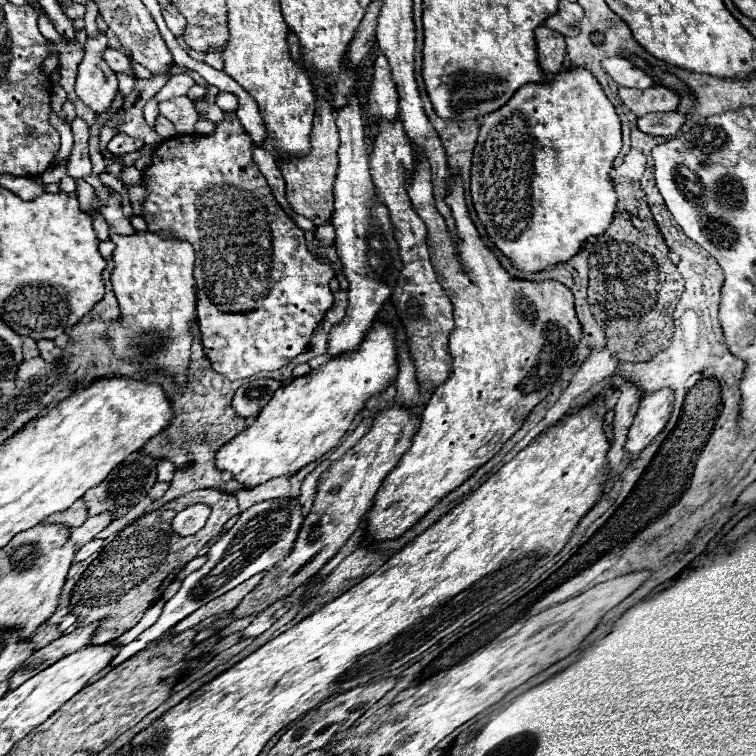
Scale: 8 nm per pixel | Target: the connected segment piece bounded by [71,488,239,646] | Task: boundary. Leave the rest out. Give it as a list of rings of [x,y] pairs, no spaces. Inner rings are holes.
[[[197,490],[197,492],[189,492],[187,496],[179,496],[171,502],[167,502],[165,506],[153,510],[153,512],[147,512],[143,514],[141,518],[137,518],[133,524],[129,524],[127,528],[123,528],[105,548],[103,552],[89,564],[89,568],[85,570],[83,574],[83,580],[79,578],[79,582],[75,584],[73,592],[71,592],[71,612],[77,614],[77,622],[79,624],[89,624],[93,620],[101,620],[101,628],[97,630],[95,634],[95,640],[93,644],[105,644],[105,642],[113,642],[115,638],[119,638],[121,634],[125,634],[127,630],[131,630],[141,618],[143,614],[147,612],[149,606],[153,606],[161,594],[165,592],[165,588],[175,580],[175,576],[179,574],[179,570],[197,556],[199,552],[199,546],[203,548],[213,536],[217,536],[223,528],[223,524],[231,518],[239,514],[239,504],[237,504],[237,498],[235,494],[225,494],[225,492],[219,492],[219,490]],[[191,504],[207,504],[211,506],[211,516],[205,524],[205,528],[201,528],[197,534],[193,536],[187,536],[187,538],[181,538],[177,536],[173,530],[171,530],[171,520],[187,506]]]

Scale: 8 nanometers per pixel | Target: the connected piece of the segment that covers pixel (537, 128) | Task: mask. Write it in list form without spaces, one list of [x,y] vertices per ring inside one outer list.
[[[571,68],[567,72],[559,72],[555,76],[555,80],[547,82],[547,84],[527,84],[521,90],[517,90],[517,94],[503,108],[485,116],[483,126],[479,130],[477,146],[473,152],[471,196],[473,196],[477,216],[483,222],[487,236],[511,260],[511,264],[515,268],[519,268],[523,272],[543,272],[543,270],[549,270],[557,264],[565,264],[565,260],[571,260],[583,248],[583,244],[587,242],[589,236],[601,236],[609,228],[609,224],[613,222],[613,216],[617,212],[617,194],[613,190],[613,182],[611,182],[609,172],[613,168],[613,160],[621,152],[621,144],[623,144],[621,118],[617,116],[613,104],[609,102],[603,88],[593,78],[593,74],[589,74],[583,68]]]

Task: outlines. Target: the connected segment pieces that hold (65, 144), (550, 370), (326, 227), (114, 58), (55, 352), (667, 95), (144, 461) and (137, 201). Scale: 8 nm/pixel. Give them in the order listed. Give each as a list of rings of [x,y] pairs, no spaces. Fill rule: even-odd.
[[[53,114],[53,122],[55,122],[55,128],[59,128],[59,134],[61,134],[61,148],[59,148],[55,160],[63,162],[63,160],[67,160],[71,156],[71,150],[73,150],[73,132],[71,132],[71,126],[61,122],[55,114]]]
[[[423,156],[417,160],[407,192],[429,228],[431,262],[439,284],[453,304],[455,328],[449,336],[451,374],[445,384],[437,386],[421,412],[423,424],[413,446],[401,456],[375,494],[365,520],[365,538],[369,542],[399,538],[441,498],[491,460],[521,428],[529,412],[549,394],[581,338],[581,324],[575,316],[569,288],[557,280],[531,282],[511,278],[483,244],[469,218],[459,178],[451,178],[449,196],[445,198],[457,224],[459,254],[455,254],[447,224],[435,208],[429,164]]]
[[[325,222],[325,224],[321,224],[321,226],[317,226],[317,230],[315,230],[315,236],[319,238],[319,240],[323,240],[323,242],[333,242],[335,240],[335,232],[333,232],[333,224],[329,224],[329,222]]]
[[[107,48],[103,52],[103,60],[111,66],[113,72],[125,72],[125,74],[133,74],[133,68],[131,68],[131,62],[127,58],[127,54],[123,54],[121,50],[115,50],[115,48]]]
[[[41,340],[41,342],[37,342],[37,348],[39,348],[41,358],[43,358],[45,362],[53,362],[53,360],[57,360],[57,358],[61,356],[61,348],[57,348],[51,340]]]
[[[651,86],[647,90],[619,88],[619,96],[635,116],[643,116],[649,112],[669,112],[679,104],[679,94],[665,86]]]
[[[141,452],[131,454],[99,486],[93,486],[93,488],[89,488],[89,492],[85,492],[83,500],[87,502],[89,516],[101,514],[101,512],[113,512],[115,516],[125,514],[129,508],[133,508],[139,500],[143,500],[149,494],[149,490],[155,482],[157,482],[157,460],[151,456],[145,456]]]
[[[137,184],[137,186],[125,186],[129,198],[131,198],[131,206],[133,206],[133,212],[139,214],[141,212],[141,204],[143,204],[143,198],[147,194],[145,186],[143,184]]]

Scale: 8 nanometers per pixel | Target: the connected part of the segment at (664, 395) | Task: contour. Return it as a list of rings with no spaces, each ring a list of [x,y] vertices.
[[[661,388],[657,392],[645,394],[645,398],[641,400],[639,410],[633,418],[633,424],[627,432],[625,450],[629,454],[633,454],[633,456],[639,454],[665,428],[669,414],[671,414],[673,400],[675,400],[673,388]]]

